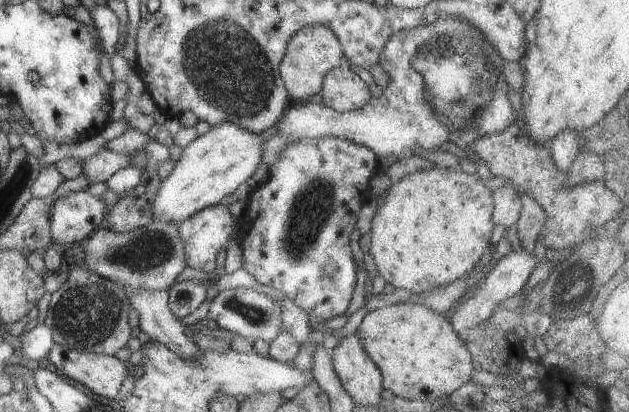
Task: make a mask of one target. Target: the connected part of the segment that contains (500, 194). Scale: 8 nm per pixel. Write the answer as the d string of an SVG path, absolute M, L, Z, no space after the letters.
M502 186L491 193L493 210L491 220L493 224L501 224L506 229L516 223L522 207L520 196L510 186Z

